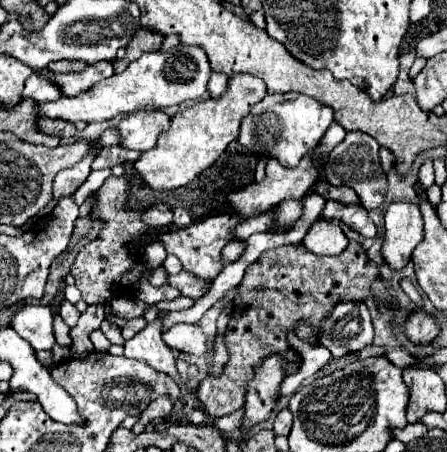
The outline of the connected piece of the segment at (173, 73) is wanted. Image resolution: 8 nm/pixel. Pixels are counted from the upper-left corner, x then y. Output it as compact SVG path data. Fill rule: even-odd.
M178 44L168 52L144 52L138 60L130 62L120 74L94 84L88 92L74 98L60 98L56 102L42 102L38 106L38 116L60 118L68 122L104 122L116 116L126 116L142 108L170 108L188 102L196 102L208 88L210 62L206 52L196 46Z

